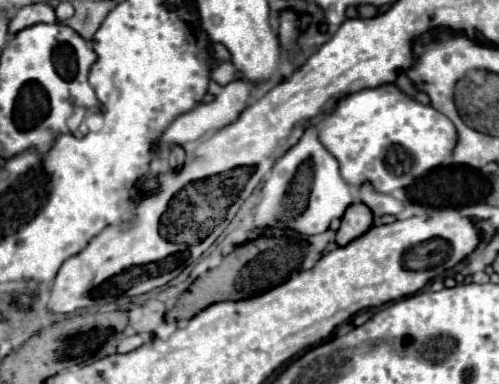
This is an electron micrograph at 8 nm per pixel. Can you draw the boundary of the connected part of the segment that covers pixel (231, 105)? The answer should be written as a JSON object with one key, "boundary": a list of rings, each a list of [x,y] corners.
{"boundary":[[[211,81],[211,83],[209,83],[209,93],[215,95],[213,103],[201,103],[201,105],[197,105],[195,109],[187,111],[187,113],[181,113],[181,115],[167,127],[167,131],[161,135],[161,143],[163,143],[165,147],[183,145],[183,143],[187,143],[187,141],[197,141],[203,133],[215,131],[215,129],[221,129],[221,127],[233,123],[233,121],[237,119],[237,115],[245,109],[245,101],[247,101],[247,97],[249,97],[249,93],[251,93],[251,83],[247,83],[247,81],[233,81],[233,83],[225,85],[225,87],[221,87],[221,85],[217,85],[215,81]]]}

